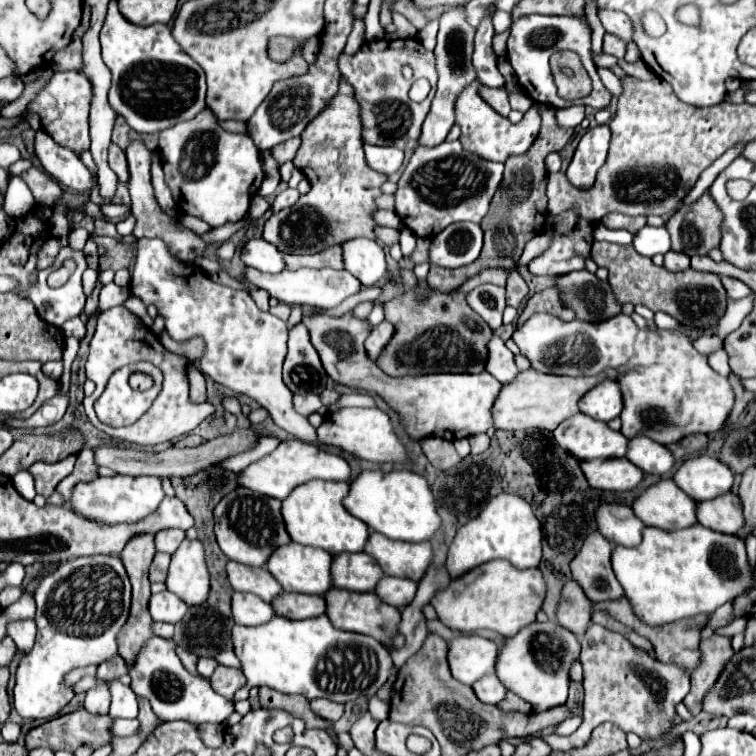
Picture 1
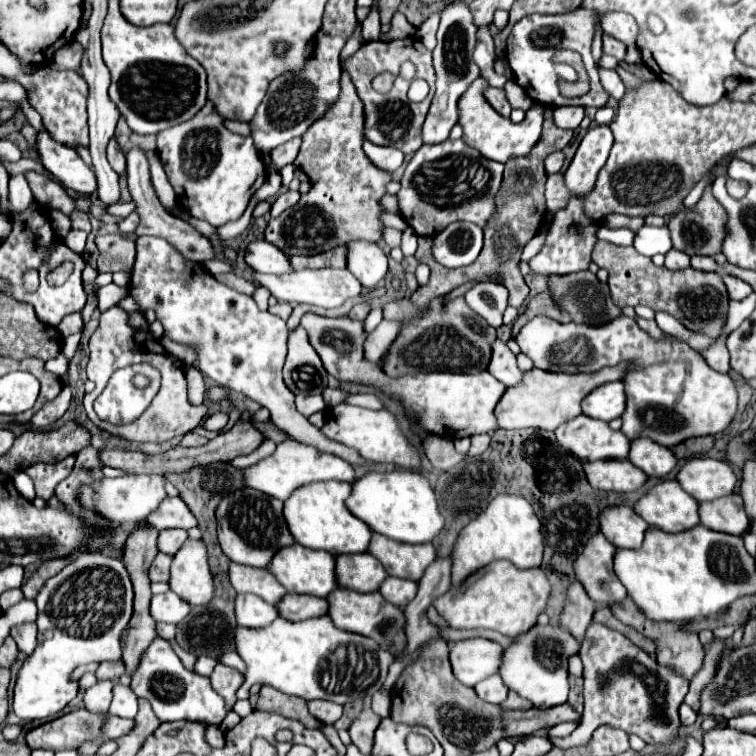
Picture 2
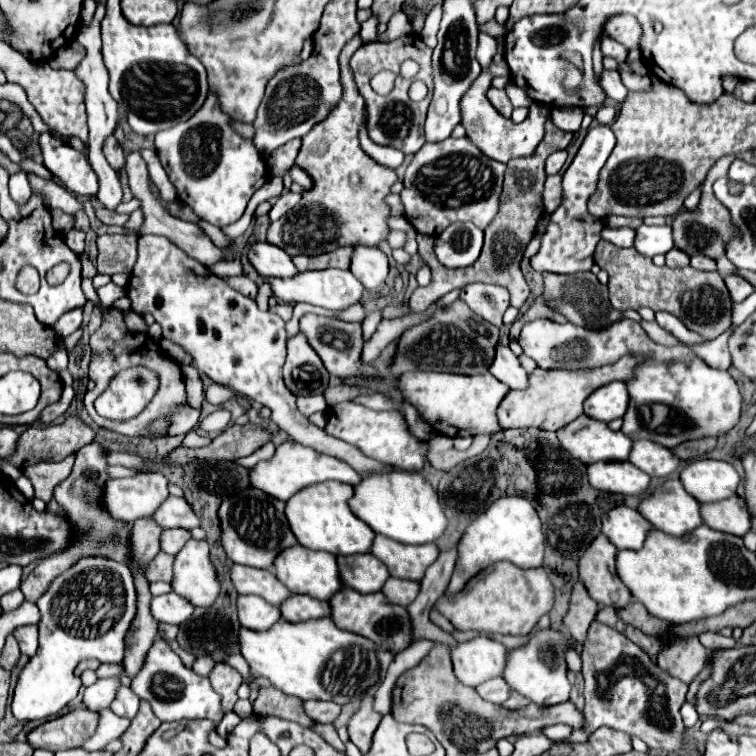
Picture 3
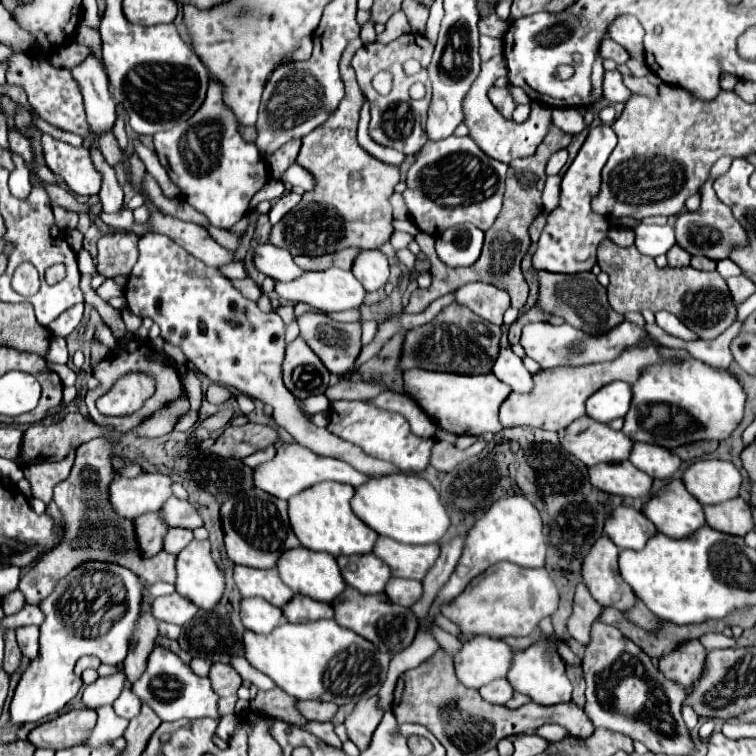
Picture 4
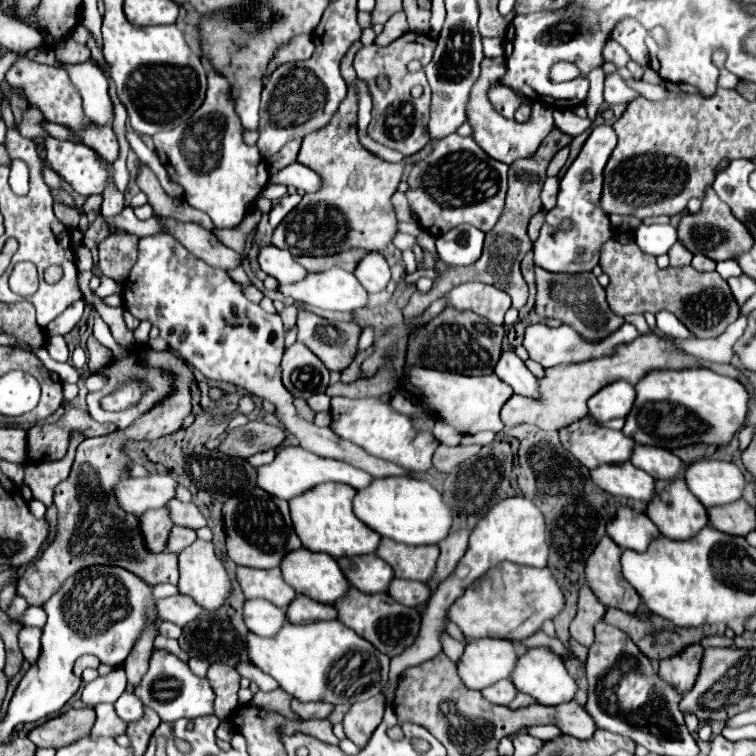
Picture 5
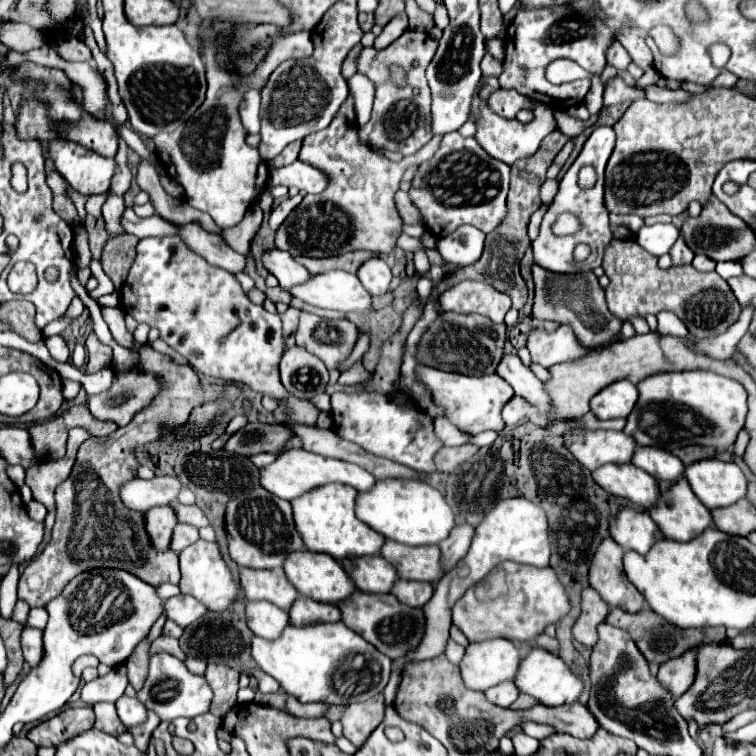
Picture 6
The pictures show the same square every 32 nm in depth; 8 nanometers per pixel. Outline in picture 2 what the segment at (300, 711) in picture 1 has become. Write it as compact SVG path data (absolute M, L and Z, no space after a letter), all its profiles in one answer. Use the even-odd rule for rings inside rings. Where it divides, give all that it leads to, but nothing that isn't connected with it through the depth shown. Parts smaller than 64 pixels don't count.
M274 690L274 706L268 708L268 710L274 710L274 712L284 712L288 718L294 718L294 720L300 720L306 728L320 728L324 724L320 724L310 712L308 712L308 706L306 706L306 700L298 698L298 696L286 696L278 690Z

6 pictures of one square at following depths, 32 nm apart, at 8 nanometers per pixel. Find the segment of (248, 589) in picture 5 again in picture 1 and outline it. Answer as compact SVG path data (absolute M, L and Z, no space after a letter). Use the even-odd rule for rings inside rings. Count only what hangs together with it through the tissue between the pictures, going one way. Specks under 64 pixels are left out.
M230 560L226 564L226 572L230 586L238 592L252 592L260 596L264 602L272 602L278 594L282 594L282 586L264 566L244 566L240 562Z

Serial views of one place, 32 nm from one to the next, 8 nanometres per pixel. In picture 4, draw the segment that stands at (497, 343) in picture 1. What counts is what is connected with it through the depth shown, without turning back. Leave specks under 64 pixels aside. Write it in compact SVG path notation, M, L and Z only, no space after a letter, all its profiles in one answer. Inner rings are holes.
M500 348L496 364L492 366L492 374L508 382L514 392L530 392L532 390L532 376L523 365L520 357L516 356L510 348Z

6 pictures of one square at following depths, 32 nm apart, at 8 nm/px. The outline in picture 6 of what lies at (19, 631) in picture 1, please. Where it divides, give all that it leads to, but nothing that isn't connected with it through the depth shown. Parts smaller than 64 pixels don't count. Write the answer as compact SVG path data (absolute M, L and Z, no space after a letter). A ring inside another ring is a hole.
M24 626L22 636L20 636L20 644L22 644L22 650L24 650L24 660L30 666L36 666L42 660L42 654L44 654L44 648L42 648L42 630Z

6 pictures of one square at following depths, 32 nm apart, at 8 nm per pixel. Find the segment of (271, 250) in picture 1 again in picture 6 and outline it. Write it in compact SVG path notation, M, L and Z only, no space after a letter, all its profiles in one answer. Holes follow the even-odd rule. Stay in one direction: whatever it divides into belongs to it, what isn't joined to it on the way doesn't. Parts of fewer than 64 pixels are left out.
M278 248L262 252L262 264L270 274L278 278L282 288L292 288L296 284L302 284L310 276L308 270L290 256L290 252L284 252Z

